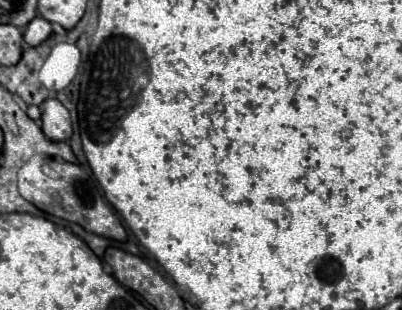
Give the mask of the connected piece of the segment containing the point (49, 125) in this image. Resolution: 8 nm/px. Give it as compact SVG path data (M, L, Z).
M54 98L44 100L42 104L42 130L50 140L56 142L66 142L72 136L72 126L70 126L70 114L68 110Z

